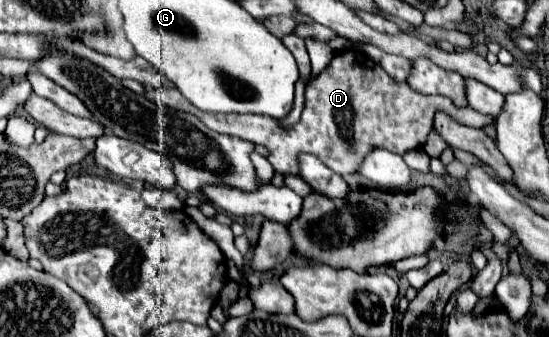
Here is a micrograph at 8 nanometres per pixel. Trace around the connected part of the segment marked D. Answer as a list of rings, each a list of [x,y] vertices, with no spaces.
[[[351,49],[335,54],[326,68],[323,73],[319,73],[319,77],[307,83],[301,119],[299,123],[291,127],[281,127],[277,119],[271,119],[267,115],[253,115],[253,113],[251,115],[235,115],[235,113],[211,115],[205,111],[199,111],[197,107],[191,107],[191,103],[187,103],[187,99],[183,99],[183,95],[179,95],[175,87],[159,87],[159,89],[147,87],[145,97],[169,109],[197,115],[203,121],[203,125],[209,127],[211,131],[237,135],[245,141],[267,147],[269,151],[267,161],[281,175],[299,175],[301,153],[315,155],[337,175],[345,177],[345,175],[357,173],[363,159],[373,149],[387,149],[391,153],[403,155],[411,149],[423,147],[433,127],[433,115],[437,109],[451,113],[459,123],[469,125],[469,127],[481,129],[487,125],[495,125],[495,117],[491,115],[483,115],[469,107],[457,107],[447,97],[415,93],[405,81],[395,83],[383,71],[381,65],[377,65],[369,57],[365,65],[357,57],[357,53]]]

